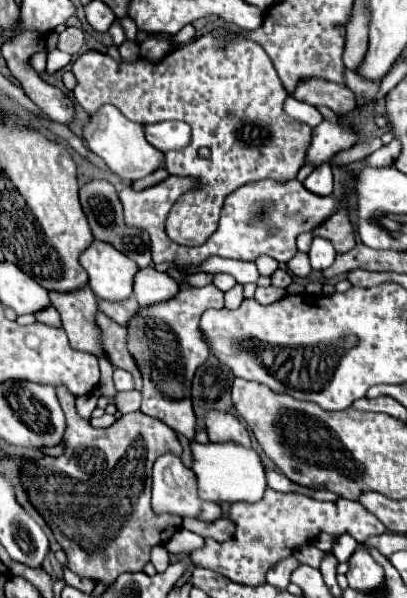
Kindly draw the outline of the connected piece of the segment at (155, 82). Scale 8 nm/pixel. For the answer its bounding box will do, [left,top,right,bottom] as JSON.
[72,32,312,246]

